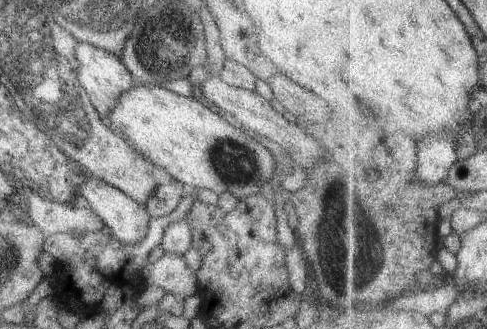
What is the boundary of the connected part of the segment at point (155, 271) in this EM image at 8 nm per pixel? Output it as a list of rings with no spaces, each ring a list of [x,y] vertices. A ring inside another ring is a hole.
[[[165,252],[141,272],[144,286],[157,286],[164,294],[187,298],[196,293],[195,273],[187,267],[182,254]]]

